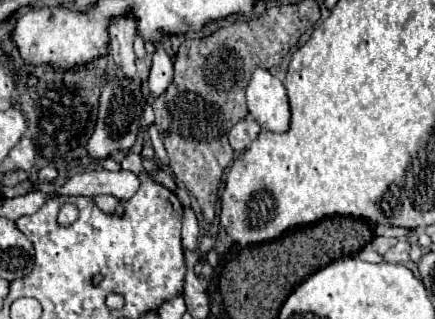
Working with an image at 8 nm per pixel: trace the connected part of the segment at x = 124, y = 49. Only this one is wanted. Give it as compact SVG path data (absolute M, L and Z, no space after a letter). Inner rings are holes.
M130 17L112 19L108 25L110 33L110 55L116 61L116 67L122 71L122 77L136 77L136 55L132 43L136 37L136 21Z

